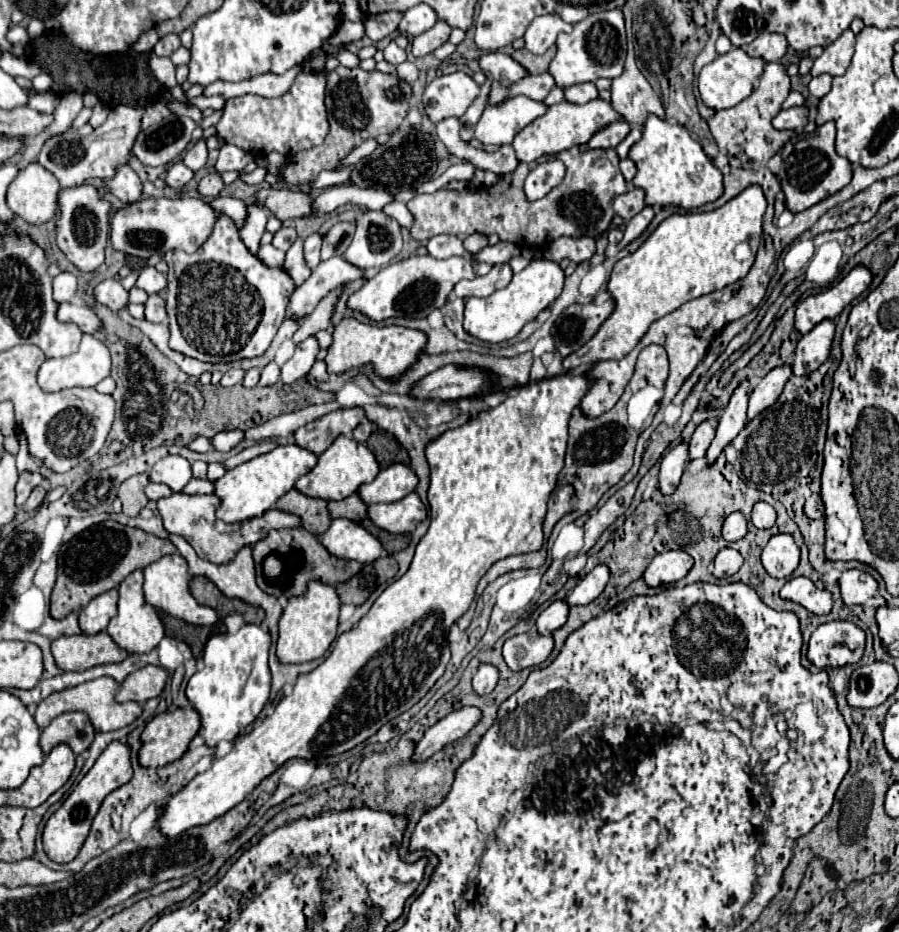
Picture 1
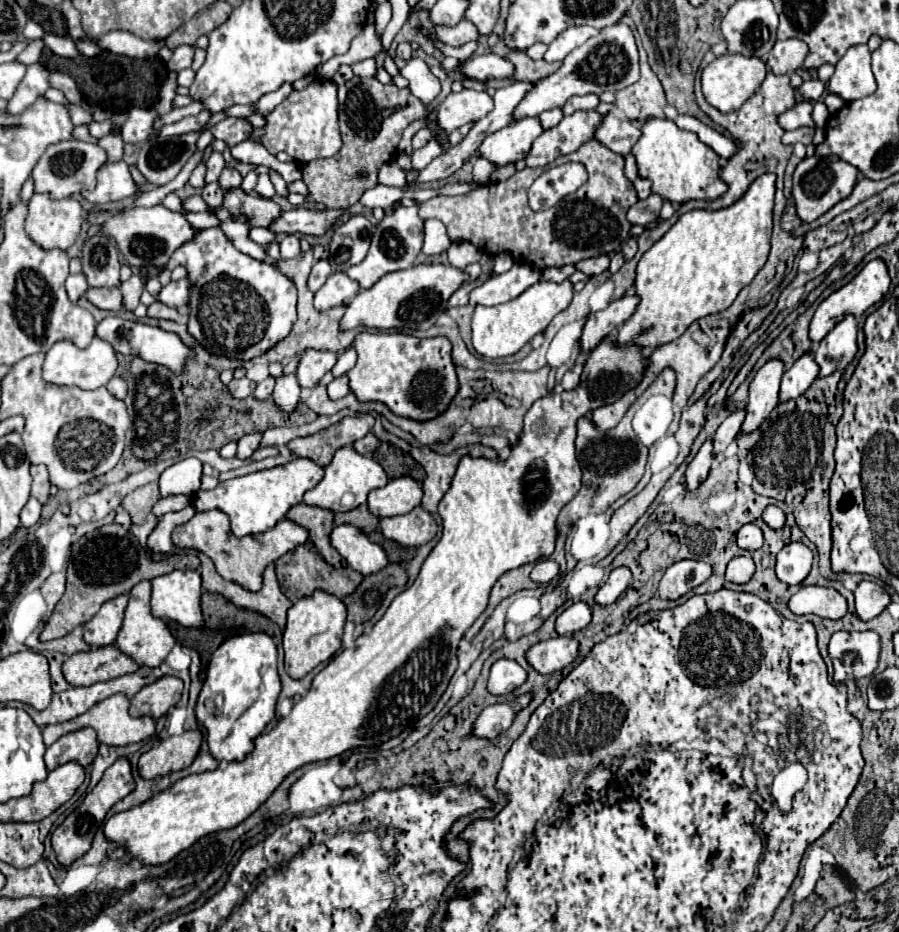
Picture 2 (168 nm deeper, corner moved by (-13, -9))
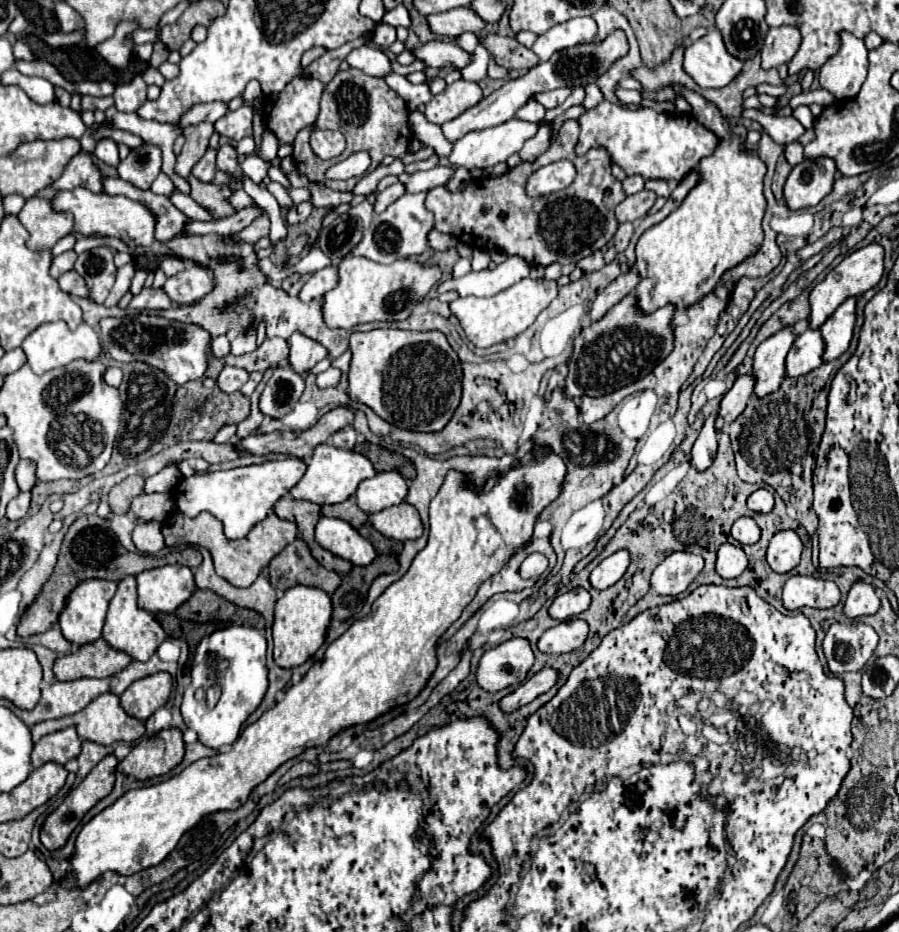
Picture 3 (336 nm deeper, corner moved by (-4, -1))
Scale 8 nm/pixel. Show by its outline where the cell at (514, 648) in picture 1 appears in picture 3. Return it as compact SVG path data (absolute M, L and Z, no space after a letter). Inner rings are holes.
M571 619L571 621L565 621L565 623L559 623L551 629L547 629L539 641L537 641L537 647L541 653L555 653L555 655L561 655L561 653L571 653L575 649L579 649L583 645L583 641L587 639L587 623L581 621L581 619Z

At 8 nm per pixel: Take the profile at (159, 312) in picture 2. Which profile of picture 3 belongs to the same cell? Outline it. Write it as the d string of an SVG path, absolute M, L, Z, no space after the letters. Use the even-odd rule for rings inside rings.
M143 289L139 295L131 299L133 309L169 309L171 299L165 295L163 289Z

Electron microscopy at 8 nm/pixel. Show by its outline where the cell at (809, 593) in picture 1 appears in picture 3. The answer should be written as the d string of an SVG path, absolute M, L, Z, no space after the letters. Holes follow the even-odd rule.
M791 577L783 587L783 607L785 609L801 609L801 607L815 607L815 609L831 609L839 603L839 589L833 581L823 581L815 577Z

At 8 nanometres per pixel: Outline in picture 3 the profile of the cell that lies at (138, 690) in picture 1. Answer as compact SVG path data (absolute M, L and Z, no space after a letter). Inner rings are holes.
M161 671L155 675L143 677L131 683L131 687L127 687L127 691L121 695L121 707L129 715L145 721L161 705L167 703L171 689L173 689L173 679L169 673Z

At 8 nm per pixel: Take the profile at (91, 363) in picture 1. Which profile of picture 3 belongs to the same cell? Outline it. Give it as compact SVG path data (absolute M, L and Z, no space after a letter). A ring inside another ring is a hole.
M63 321L57 323L45 323L41 327L37 327L21 345L21 349L27 355L27 363L31 365L31 369L41 375L45 371L51 371L55 367L65 367L67 363L75 361L75 359L87 359L87 361L95 361L101 355L101 343L97 337L97 331L93 327L89 327L87 323L81 323L75 331L69 331L69 327L63 325Z

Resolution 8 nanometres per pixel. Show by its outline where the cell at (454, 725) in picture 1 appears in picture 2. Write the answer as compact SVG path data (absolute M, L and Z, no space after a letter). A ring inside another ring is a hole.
M526 693L514 699L512 703L498 703L498 705L486 707L476 719L476 735L480 735L482 739L494 739L496 735L504 733L516 719L516 715L530 705L530 701L532 701L532 695Z

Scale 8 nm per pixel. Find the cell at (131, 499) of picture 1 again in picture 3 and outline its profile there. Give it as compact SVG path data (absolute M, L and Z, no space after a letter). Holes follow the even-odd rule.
M133 475L133 477L127 477L125 481L121 481L119 485L115 485L109 491L109 505L111 505L113 513L125 515L131 507L131 501L143 493L143 483L145 483L145 479L141 475Z

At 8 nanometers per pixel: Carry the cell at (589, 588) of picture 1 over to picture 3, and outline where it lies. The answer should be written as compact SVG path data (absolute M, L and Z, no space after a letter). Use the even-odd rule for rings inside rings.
M625 549L613 553L611 557L603 559L603 561L591 571L591 577L589 577L591 587L601 591L601 589L607 589L607 587L615 585L615 583L623 577L623 573L627 571L627 567L629 567L629 553L627 553Z

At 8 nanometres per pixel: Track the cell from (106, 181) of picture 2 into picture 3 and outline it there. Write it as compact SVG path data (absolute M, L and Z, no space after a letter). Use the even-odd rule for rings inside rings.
M105 119L103 123L93 123L89 129L86 129L85 135L81 137L81 151L79 151L79 155L75 155L69 161L69 165L65 167L65 173L51 185L53 189L63 191L63 189L87 187L93 193L101 193L103 191L103 173L93 161L96 141L91 135L101 125L103 127L111 127L109 119Z

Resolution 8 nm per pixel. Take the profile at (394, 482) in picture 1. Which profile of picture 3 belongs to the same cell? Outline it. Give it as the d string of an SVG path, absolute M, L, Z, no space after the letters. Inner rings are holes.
M397 471L377 473L365 479L357 487L357 505L365 513L377 513L381 509L399 505L407 497L407 481Z

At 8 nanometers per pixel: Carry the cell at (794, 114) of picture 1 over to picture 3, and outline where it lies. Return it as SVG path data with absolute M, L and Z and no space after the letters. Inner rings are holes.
M745 109L743 111L743 117L761 123L761 127L771 135L771 139L775 143L781 143L781 145L787 145L791 141L797 141L805 133L803 125L795 117L765 115L765 113L757 111L757 109Z

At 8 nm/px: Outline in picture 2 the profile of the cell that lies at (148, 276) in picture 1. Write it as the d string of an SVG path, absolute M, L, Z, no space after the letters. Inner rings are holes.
M188 279L172 281L166 287L162 287L158 299L162 303L166 303L168 307L182 307L182 305L188 305L188 301L190 301L190 289L192 289L192 285Z

